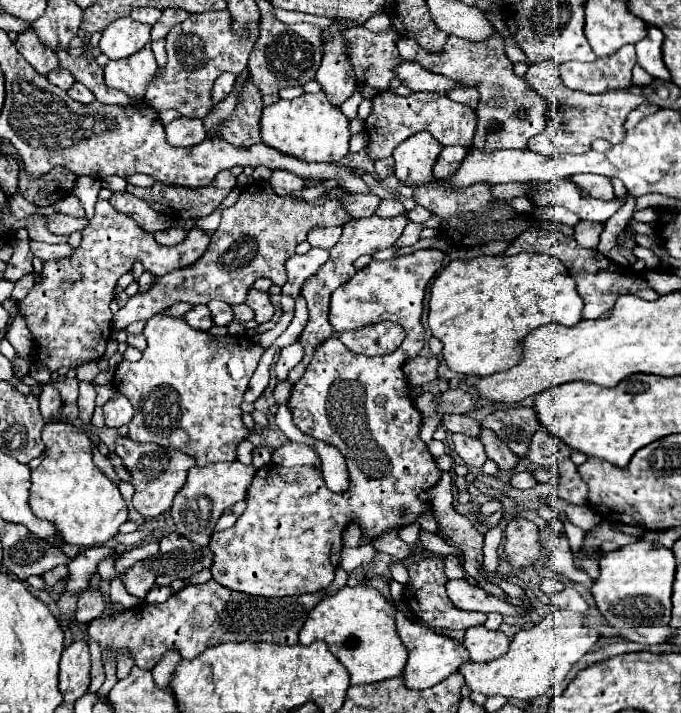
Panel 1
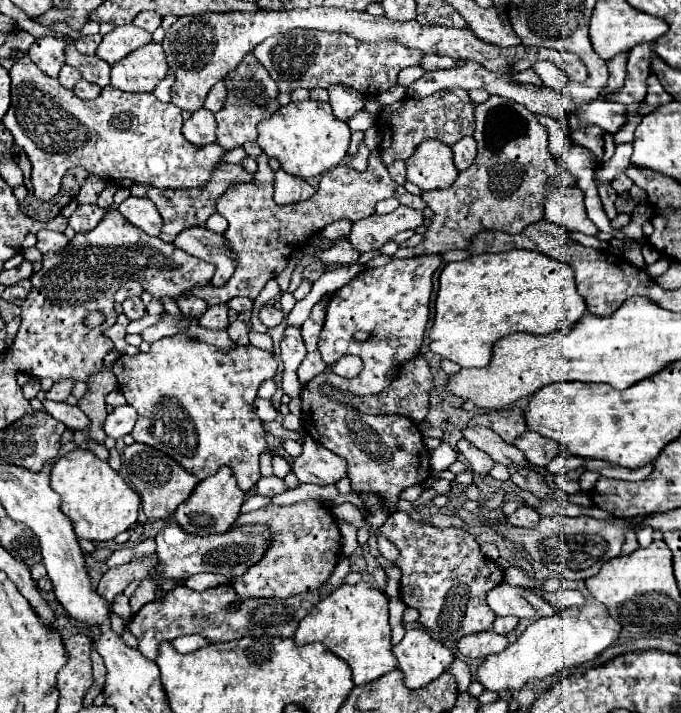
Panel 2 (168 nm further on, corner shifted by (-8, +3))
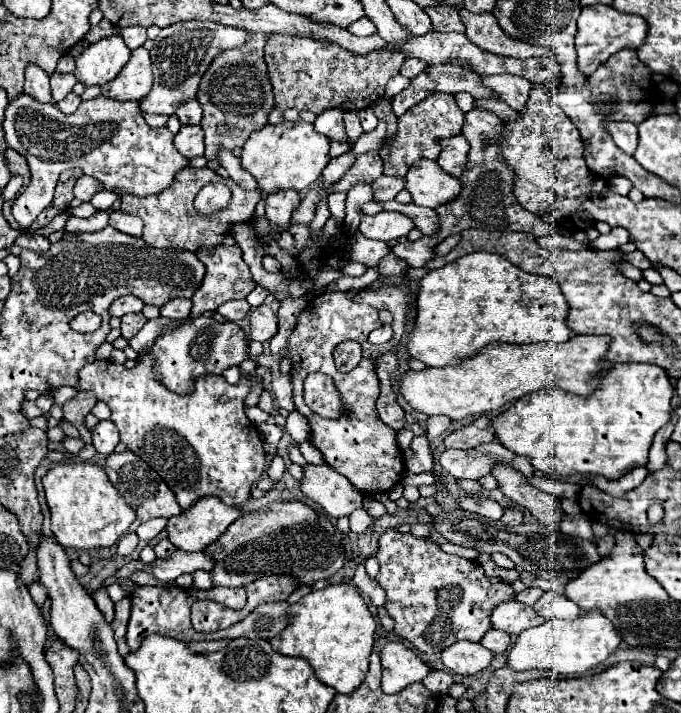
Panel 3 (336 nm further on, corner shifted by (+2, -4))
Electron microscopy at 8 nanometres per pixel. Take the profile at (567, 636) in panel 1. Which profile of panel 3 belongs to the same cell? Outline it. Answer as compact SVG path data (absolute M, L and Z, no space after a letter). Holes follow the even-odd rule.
M591 610L581 614L577 620L547 620L537 628L521 632L507 656L507 666L517 672L543 668L565 676L583 674L607 660L619 644L621 638L617 636L613 624L599 610Z

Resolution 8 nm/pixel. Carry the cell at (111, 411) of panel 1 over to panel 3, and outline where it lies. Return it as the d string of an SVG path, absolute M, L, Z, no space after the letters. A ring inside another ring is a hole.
M101 420L93 428L93 446L97 448L97 452L109 456L117 444L119 444L117 426L111 420Z

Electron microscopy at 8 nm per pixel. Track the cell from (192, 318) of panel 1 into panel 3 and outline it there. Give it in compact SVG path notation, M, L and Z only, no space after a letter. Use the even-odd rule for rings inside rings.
M173 298L167 304L161 306L161 316L173 318L173 320L183 320L189 316L191 310L191 300L187 298Z

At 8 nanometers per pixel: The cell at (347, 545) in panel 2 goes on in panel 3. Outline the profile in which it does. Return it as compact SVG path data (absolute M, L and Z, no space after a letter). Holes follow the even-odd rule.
M305 464L299 488L335 520L363 506L363 494L329 464Z

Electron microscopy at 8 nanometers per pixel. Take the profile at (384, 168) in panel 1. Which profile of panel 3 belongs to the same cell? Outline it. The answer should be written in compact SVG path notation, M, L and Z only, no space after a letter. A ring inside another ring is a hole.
M381 176L373 184L373 196L375 196L375 200L393 200L397 196L397 192L403 190L403 186L405 186L403 178Z

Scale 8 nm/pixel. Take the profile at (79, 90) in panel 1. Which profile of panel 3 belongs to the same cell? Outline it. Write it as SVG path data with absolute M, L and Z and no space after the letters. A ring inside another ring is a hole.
M69 92L61 102L57 102L59 110L65 114L73 114L77 110L77 106L81 104L81 96L77 96L75 92Z

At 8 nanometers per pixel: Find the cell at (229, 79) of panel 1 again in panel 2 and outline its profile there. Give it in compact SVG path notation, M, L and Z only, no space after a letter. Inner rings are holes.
M219 81L219 83L215 83L211 87L211 91L209 91L203 107L207 111L211 111L211 113L217 113L219 109L223 109L223 81Z

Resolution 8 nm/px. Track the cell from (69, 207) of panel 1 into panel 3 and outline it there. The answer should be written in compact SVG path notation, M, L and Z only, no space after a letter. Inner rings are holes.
M81 176L81 178L75 182L73 194L75 194L75 198L79 198L81 202L89 202L99 188L101 188L101 184L99 184L97 180L93 180L91 176Z

